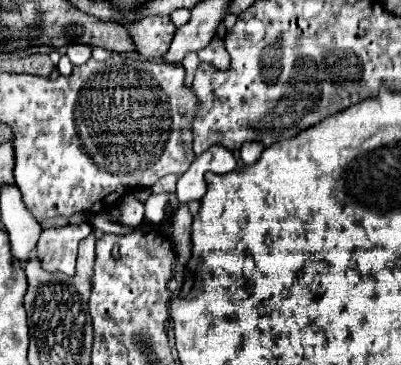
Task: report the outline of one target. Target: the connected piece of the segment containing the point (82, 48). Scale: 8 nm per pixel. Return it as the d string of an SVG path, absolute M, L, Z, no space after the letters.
M69 45L67 55L69 55L69 59L71 59L73 65L83 65L83 63L89 61L91 51L93 51L93 49L87 47L87 45Z

